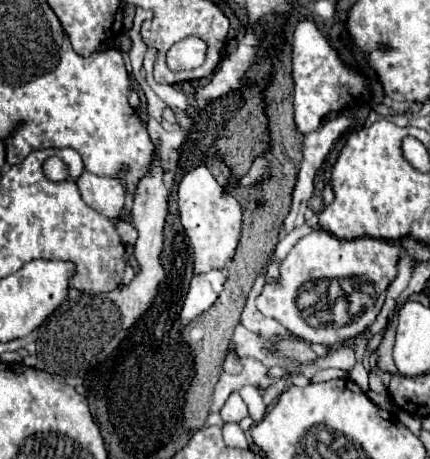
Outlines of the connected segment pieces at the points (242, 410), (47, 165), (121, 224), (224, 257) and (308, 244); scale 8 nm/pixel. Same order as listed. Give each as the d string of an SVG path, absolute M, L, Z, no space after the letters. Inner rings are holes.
M233 392L231 396L229 396L229 400L225 402L225 406L223 406L223 410L221 410L221 418L223 418L223 422L241 422L243 418L247 416L247 406L245 406L245 402L241 400L241 396L239 396L239 392Z
M50 157L43 163L45 176L54 182L63 182L69 179L69 174L63 161L56 157Z
M119 220L119 222L117 222L117 230L119 230L121 240L123 240L125 244L135 244L135 240L137 240L137 230L135 230L129 222Z
M197 166L183 176L179 184L179 214L189 244L195 256L195 274L209 272L213 268L229 268L243 226L243 210L237 200L225 192L215 176L205 168Z
M313 230L311 234L303 236L287 254L285 262L281 264L279 282L265 284L261 296L257 298L257 308L309 344L337 344L373 324L385 302L387 286L397 276L401 256L403 248L397 242L367 236L339 240L325 230ZM341 296L345 296L349 302L347 310L353 314L353 324L327 324L325 308L329 310L329 306Z

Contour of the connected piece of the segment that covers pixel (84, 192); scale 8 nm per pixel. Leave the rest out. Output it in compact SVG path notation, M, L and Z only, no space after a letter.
M83 172L76 181L81 198L87 206L99 210L109 218L119 218L125 206L125 184L119 178L93 176L91 172Z

